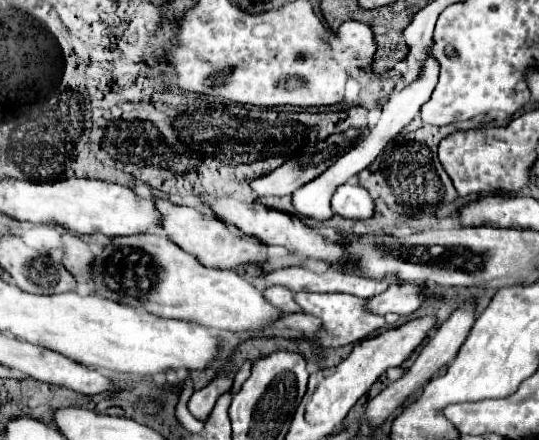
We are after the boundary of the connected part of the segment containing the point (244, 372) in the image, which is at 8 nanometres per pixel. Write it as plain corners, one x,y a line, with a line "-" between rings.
245,361
245,363
243,363
243,367
239,369
239,373
235,375
235,381
233,381
233,387
231,387
231,391
233,391
233,393
237,393
237,391
241,389
243,381
249,377
249,373
251,373
249,369
251,369
251,361

